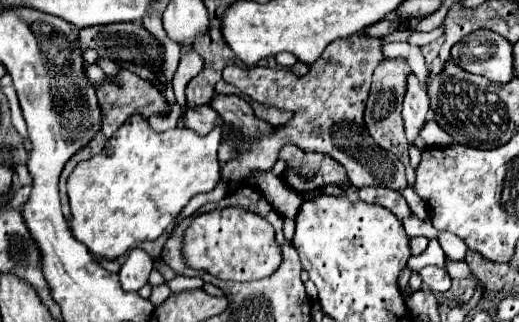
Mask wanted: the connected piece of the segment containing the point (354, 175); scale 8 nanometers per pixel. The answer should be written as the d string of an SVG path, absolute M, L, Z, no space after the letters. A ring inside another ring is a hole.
M356 33L350 35L348 39L336 39L336 43L330 43L324 55L312 65L312 69L304 77L296 77L294 73L284 69L280 71L268 67L244 69L238 65L228 65L224 69L228 83L238 87L252 101L280 109L290 109L294 111L294 115L286 125L276 127L268 135L260 137L258 143L235 148L238 157L230 159L230 165L222 167L221 181L240 182L240 179L248 177L256 169L272 169L280 149L292 143L302 151L330 155L346 169L354 187L366 185L390 189L408 187L404 165L400 163L400 159L384 151L382 147L376 149L376 143L370 137L364 123L364 109L372 83L372 71L382 59L384 57L380 51L380 39Z

